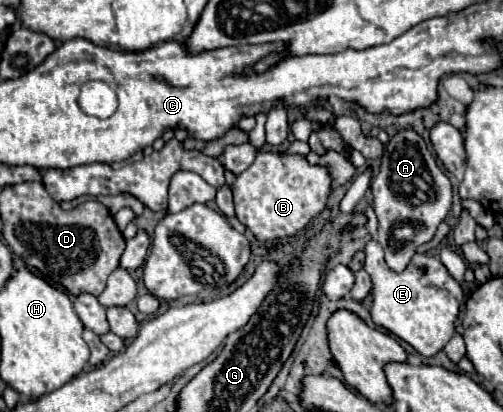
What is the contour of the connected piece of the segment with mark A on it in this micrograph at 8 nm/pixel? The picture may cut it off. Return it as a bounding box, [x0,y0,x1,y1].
[372,130,452,272]

